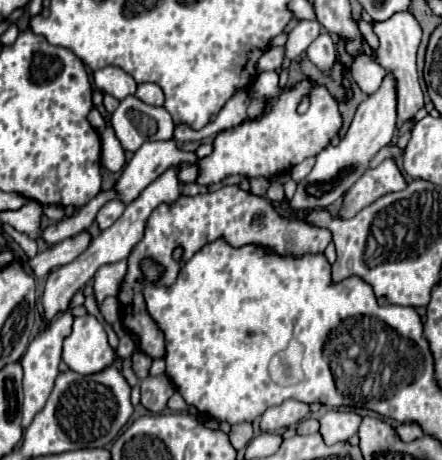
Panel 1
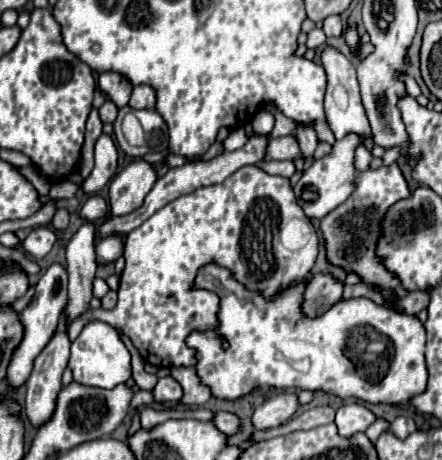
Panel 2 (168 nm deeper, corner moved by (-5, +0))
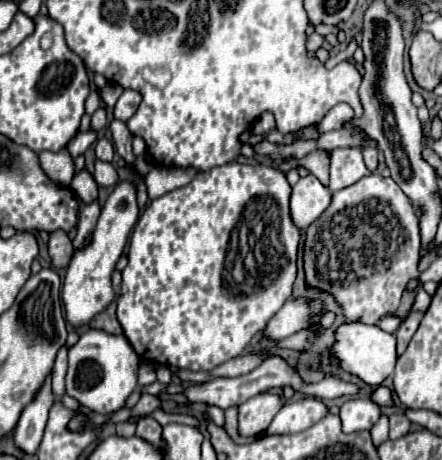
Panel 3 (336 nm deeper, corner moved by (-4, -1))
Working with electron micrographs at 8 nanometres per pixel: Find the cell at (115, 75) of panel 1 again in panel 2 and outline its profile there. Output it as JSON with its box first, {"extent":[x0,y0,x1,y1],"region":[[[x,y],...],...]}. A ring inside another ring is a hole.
{"extent":[98,72,134,108],"region":[[[104,72],[104,74],[100,74],[98,77],[98,88],[102,90],[102,92],[106,92],[108,98],[110,98],[118,108],[122,108],[122,106],[128,104],[128,98],[130,98],[134,86],[130,84],[128,78],[124,78],[124,76],[118,74],[118,72]]]}

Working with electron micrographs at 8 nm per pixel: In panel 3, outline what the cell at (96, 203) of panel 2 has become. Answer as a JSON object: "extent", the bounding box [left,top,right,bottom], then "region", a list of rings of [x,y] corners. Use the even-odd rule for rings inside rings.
{"extent":[71,167,97,203],"region":[[[85,167],[79,173],[75,173],[71,187],[83,199],[83,203],[91,203],[97,197],[97,181],[93,173],[89,173]]]}

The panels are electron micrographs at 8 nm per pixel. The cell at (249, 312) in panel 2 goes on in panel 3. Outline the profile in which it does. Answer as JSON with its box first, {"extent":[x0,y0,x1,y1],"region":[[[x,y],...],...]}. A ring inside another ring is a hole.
{"extent":[333,323,397,387],"region":[[[345,323],[337,329],[337,341],[333,347],[333,353],[341,361],[341,369],[357,375],[367,385],[377,387],[383,383],[385,377],[393,375],[397,353],[395,353],[395,337],[391,333],[381,331],[377,325],[365,325],[365,323]]]}

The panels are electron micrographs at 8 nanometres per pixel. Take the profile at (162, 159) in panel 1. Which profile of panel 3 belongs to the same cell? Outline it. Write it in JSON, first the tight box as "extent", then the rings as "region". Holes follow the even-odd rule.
{"extent":[61,181,139,327],"region":[[[123,181],[115,187],[115,191],[105,201],[89,243],[81,249],[75,249],[75,255],[67,267],[63,287],[61,287],[61,303],[63,303],[65,319],[73,327],[91,323],[91,319],[97,313],[105,311],[109,307],[109,303],[113,299],[117,299],[119,293],[113,289],[111,275],[113,275],[115,265],[127,245],[127,239],[129,239],[135,223],[137,223],[137,217],[139,217],[139,207],[137,207],[135,185]]]}

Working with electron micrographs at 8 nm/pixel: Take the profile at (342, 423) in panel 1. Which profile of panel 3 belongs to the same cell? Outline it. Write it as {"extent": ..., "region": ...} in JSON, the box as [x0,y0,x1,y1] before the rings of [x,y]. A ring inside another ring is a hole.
{"extent":[341,399,381,433],"region":[[[351,399],[341,405],[341,421],[345,433],[371,429],[379,421],[379,417],[381,417],[379,405],[369,399]]]}

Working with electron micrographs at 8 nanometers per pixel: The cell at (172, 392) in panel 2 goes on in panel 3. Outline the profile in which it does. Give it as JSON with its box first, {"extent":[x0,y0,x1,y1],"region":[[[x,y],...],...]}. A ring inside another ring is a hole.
{"extent":[187,355,355,411],"region":[[[273,355],[269,359],[265,359],[257,369],[253,369],[251,373],[247,375],[239,375],[235,379],[227,379],[227,377],[219,377],[219,379],[213,379],[213,381],[207,381],[207,383],[201,383],[201,385],[187,385],[187,391],[189,391],[189,397],[191,401],[205,401],[205,403],[213,403],[217,407],[221,407],[223,411],[227,407],[233,407],[233,405],[239,405],[243,401],[247,401],[249,397],[257,395],[257,393],[263,393],[263,391],[271,391],[271,389],[277,389],[277,387],[291,387],[299,393],[305,393],[305,395],[315,395],[315,397],[321,397],[321,399],[333,399],[333,397],[341,397],[341,395],[355,395],[355,385],[351,383],[343,383],[343,387],[321,387],[321,385],[311,385],[311,383],[305,383],[301,379],[301,375],[289,367],[289,363],[279,357],[279,355]]]}

